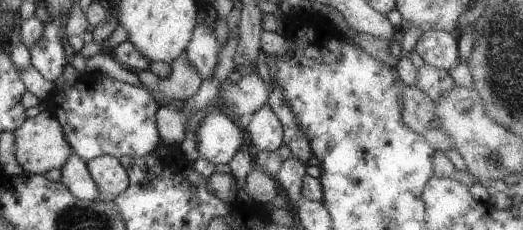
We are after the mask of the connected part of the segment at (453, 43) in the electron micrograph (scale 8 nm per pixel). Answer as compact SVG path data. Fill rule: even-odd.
M423 31L415 44L415 51L427 65L447 72L462 60L456 35L445 31Z

